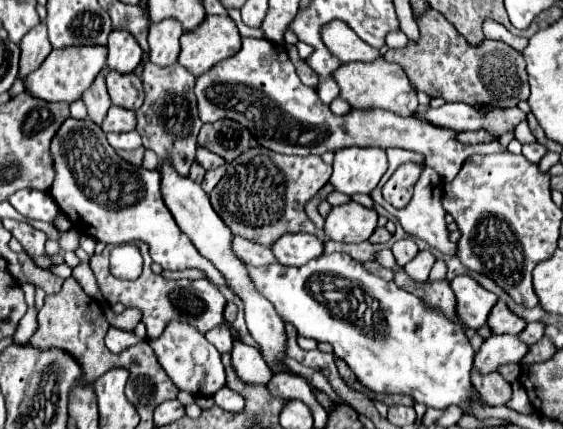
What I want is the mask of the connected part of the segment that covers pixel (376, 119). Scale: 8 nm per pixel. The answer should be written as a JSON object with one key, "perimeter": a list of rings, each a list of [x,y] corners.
{"perimeter":[[[244,37],[242,39],[242,49],[234,55],[228,57],[226,61],[220,61],[216,67],[212,67],[206,75],[196,77],[196,97],[198,97],[198,111],[202,123],[214,123],[218,119],[232,119],[242,123],[262,147],[268,147],[270,151],[284,153],[284,155],[322,155],[326,151],[338,151],[344,147],[402,147],[402,149],[412,149],[420,151],[426,155],[426,165],[434,167],[444,181],[452,181],[464,159],[474,155],[474,153],[502,153],[504,147],[494,141],[494,143],[480,143],[476,147],[462,147],[462,143],[454,143],[454,131],[446,131],[440,127],[430,127],[430,123],[422,123],[414,117],[400,117],[394,115],[386,109],[350,109],[346,115],[334,115],[328,105],[324,105],[316,89],[310,89],[302,85],[298,75],[294,73],[294,65],[290,57],[286,55],[286,47],[266,41],[266,39],[252,39]]]}

